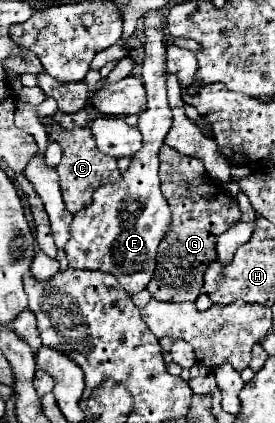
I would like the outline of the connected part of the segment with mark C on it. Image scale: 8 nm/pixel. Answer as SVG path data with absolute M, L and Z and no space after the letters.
M39 116L39 120L43 124L49 124L49 126L45 126L47 138L51 142L61 144L63 158L57 166L57 172L59 172L59 180L61 180L63 202L71 214L75 214L75 212L79 212L91 204L91 196L99 188L99 184L121 180L121 172L117 170L117 160L113 156L99 152L95 138L93 138L93 132L89 128L73 128L73 130L59 128L59 124L53 120L53 116Z

